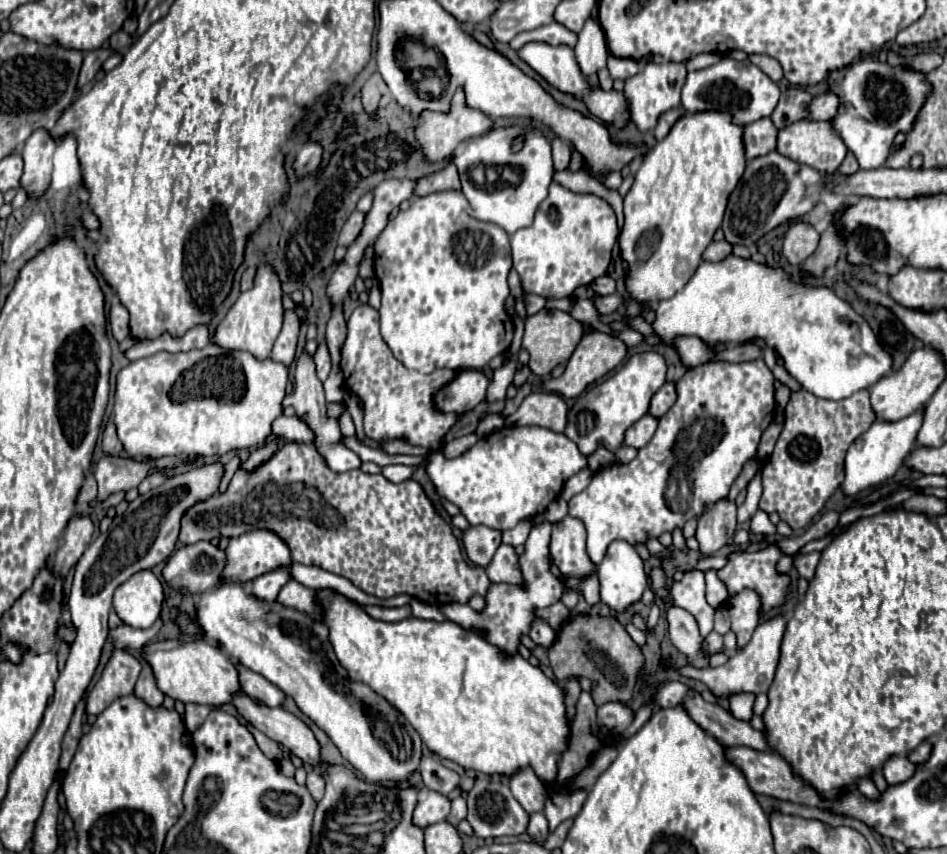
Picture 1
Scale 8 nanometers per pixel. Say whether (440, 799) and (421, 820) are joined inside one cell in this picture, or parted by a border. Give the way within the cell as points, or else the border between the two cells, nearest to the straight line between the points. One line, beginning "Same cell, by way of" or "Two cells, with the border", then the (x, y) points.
Same cell, by way of (424, 806)

